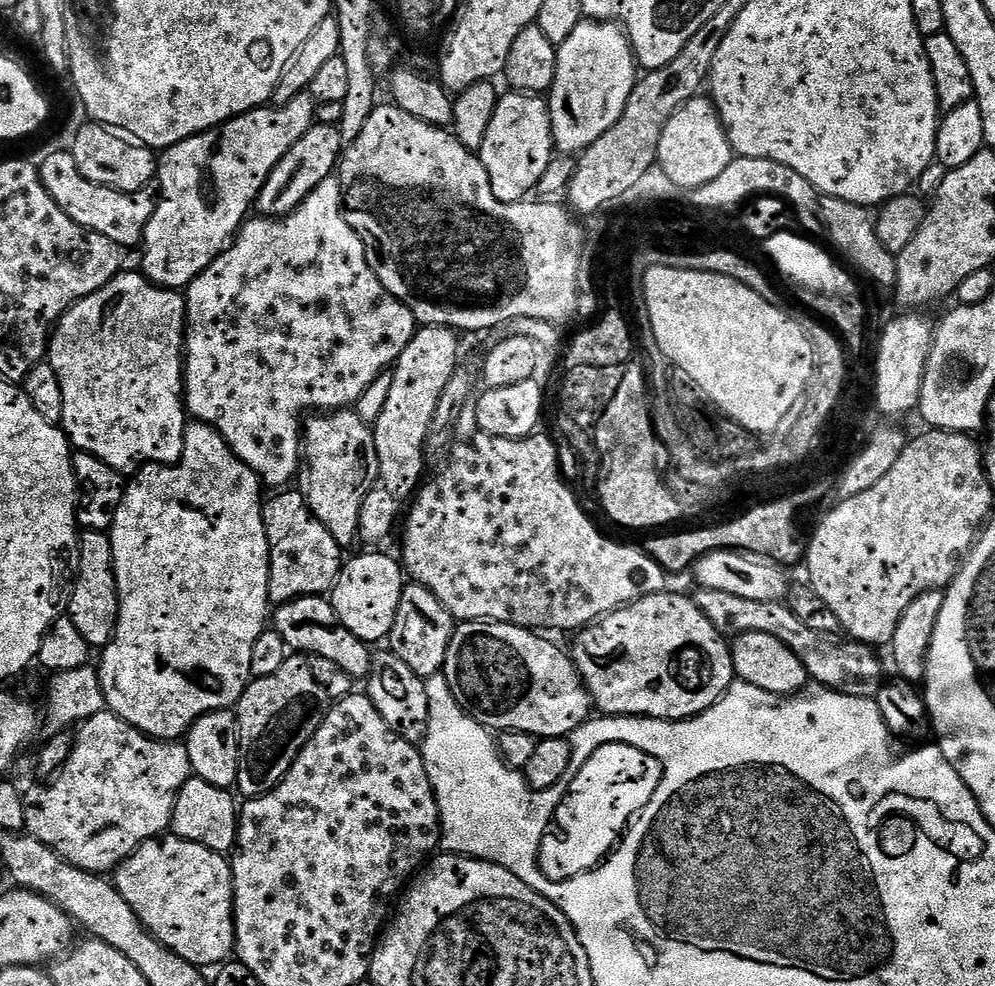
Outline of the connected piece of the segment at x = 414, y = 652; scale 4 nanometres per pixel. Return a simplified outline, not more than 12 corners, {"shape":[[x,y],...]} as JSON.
{"shape":[[408,582],[391,652],[414,674],[443,669],[457,621],[426,586]]}

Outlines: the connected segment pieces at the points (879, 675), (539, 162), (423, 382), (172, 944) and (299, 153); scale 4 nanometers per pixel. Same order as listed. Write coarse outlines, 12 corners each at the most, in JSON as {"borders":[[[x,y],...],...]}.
{"borders":[[[700,588],[696,605],[725,638],[770,634],[817,685],[875,697],[871,644],[810,630],[787,603]],[[505,91],[478,153],[498,202],[536,192],[554,155],[543,95]],[[417,327],[374,423],[380,469],[359,539],[380,546],[425,479],[426,434],[461,363]],[[168,834],[115,869],[152,936],[197,966],[236,946],[232,866]],[[314,122],[270,170],[255,211],[300,208],[337,171],[337,125]]]}

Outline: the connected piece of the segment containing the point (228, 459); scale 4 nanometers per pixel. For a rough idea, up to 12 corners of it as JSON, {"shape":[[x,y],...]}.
{"shape":[[192,420],[127,481],[107,711],[235,709],[270,624],[260,476]]}

